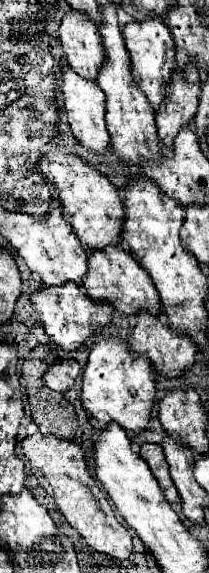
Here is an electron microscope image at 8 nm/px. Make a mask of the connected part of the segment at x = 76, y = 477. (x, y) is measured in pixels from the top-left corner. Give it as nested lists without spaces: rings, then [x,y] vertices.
[[[34,433],[34,435],[28,435],[28,437],[22,439],[22,451],[24,451],[26,459],[30,461],[32,475],[46,489],[46,493],[54,497],[54,501],[56,501],[58,509],[62,511],[62,515],[66,517],[66,521],[86,539],[88,545],[92,545],[94,549],[118,549],[118,547],[130,547],[132,549],[132,535],[130,535],[130,531],[122,523],[114,521],[114,515],[112,515],[112,519],[108,519],[108,515],[112,511],[104,511],[102,505],[94,499],[94,495],[92,495],[90,489],[92,489],[92,485],[96,481],[92,479],[92,475],[88,471],[88,463],[86,463],[86,457],[84,457],[84,449],[78,443],[74,443],[70,439],[64,439],[64,437],[56,437],[56,435]]]

